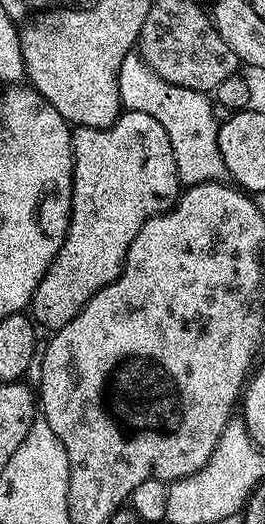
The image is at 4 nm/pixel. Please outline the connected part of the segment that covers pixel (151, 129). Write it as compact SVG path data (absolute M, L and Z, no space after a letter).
M123 111L120 112L119 117L113 124L104 129L76 128L71 139L71 154L75 160L73 183L71 184L71 222L67 228L65 243L61 247L59 254L53 259L51 266L47 268L47 274L41 279L41 283L37 287L29 306L30 316L36 326L43 328L44 325L47 331L65 327L65 323L69 323L69 319L73 319L73 315L80 313L89 303L89 299L93 299L93 295L97 295L97 291L101 291L101 287L105 287L119 278L127 258L127 252L137 235L137 231L141 231L141 227L145 227L145 223L149 219L153 219L157 215L172 209L175 206L175 202L179 200L181 192L177 159L173 159L173 143L169 143L169 135L165 135L165 127L161 127L161 123L157 123L157 119L153 119L153 115L145 115L141 111Z

